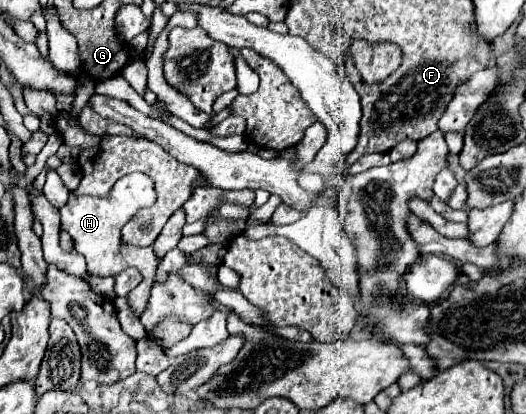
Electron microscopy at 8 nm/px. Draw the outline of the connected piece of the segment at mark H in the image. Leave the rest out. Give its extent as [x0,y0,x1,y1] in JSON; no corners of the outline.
[62,173,160,317]

